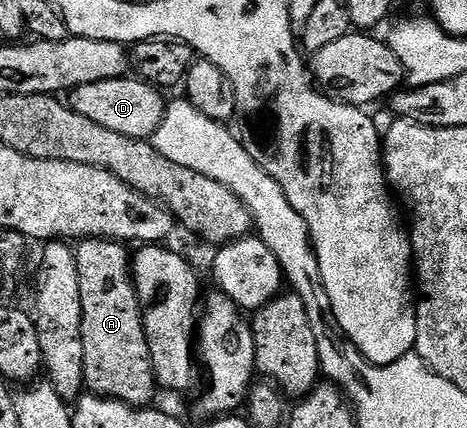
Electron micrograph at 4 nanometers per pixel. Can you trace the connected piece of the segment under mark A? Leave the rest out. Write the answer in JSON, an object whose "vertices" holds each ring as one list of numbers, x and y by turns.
{"vertices":[[84,239,75,246,82,291,83,384,89,385,93,394,132,403,140,393,136,364,148,349,149,334,132,281,130,253,124,249,115,239]]}

